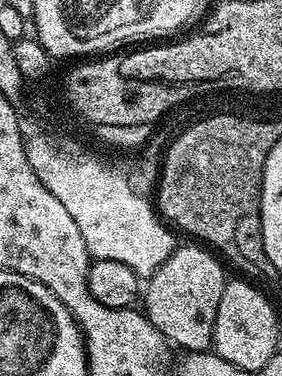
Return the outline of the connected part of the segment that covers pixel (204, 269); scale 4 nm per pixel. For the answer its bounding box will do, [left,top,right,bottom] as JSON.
[142,244,226,352]

